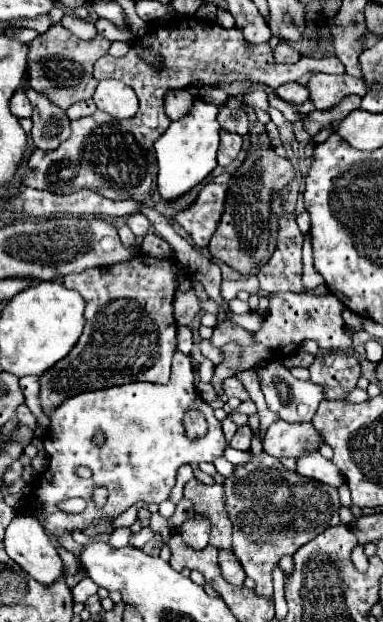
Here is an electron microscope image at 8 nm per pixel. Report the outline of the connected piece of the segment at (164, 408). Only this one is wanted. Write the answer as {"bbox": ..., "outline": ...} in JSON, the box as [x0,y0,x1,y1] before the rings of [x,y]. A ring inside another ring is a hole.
{"bbox":[16,352,226,538],"outline":[[[174,352],[168,384],[130,382],[104,390],[82,392],[64,400],[64,404],[50,412],[50,430],[44,436],[44,450],[50,456],[50,464],[48,470],[40,472],[36,480],[30,482],[26,506],[16,514],[36,516],[44,530],[56,538],[64,532],[82,532],[92,528],[96,520],[118,518],[138,502],[162,504],[168,500],[176,482],[176,472],[182,464],[212,462],[222,456],[224,448],[226,438],[222,424],[214,418],[212,408],[196,394],[190,356]],[[188,410],[202,412],[208,422],[206,436],[194,438],[194,442],[190,442],[184,430],[184,414]],[[96,430],[104,430],[106,434],[106,442],[102,446],[92,442]],[[82,464],[92,470],[90,480],[76,476],[76,468]],[[96,486],[106,486],[110,492],[104,508],[92,506],[92,488]],[[68,498],[82,498],[90,506],[78,514],[68,514],[60,510],[60,502]]]}

